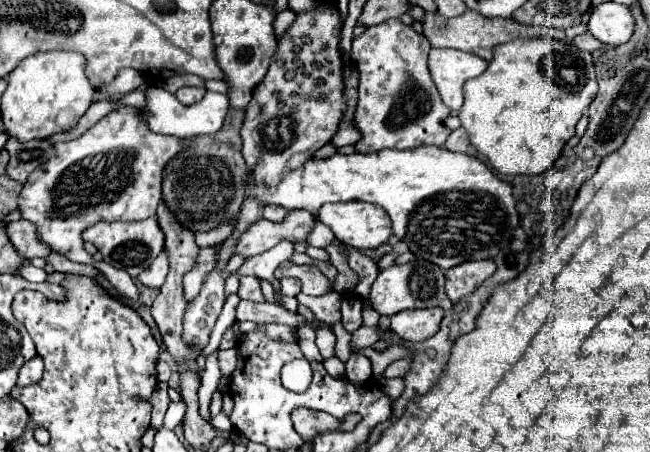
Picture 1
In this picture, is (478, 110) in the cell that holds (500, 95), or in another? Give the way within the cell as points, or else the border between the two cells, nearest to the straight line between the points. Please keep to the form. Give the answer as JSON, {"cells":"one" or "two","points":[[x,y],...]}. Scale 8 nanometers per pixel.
{"cells":"one","points":[[490,107]]}

